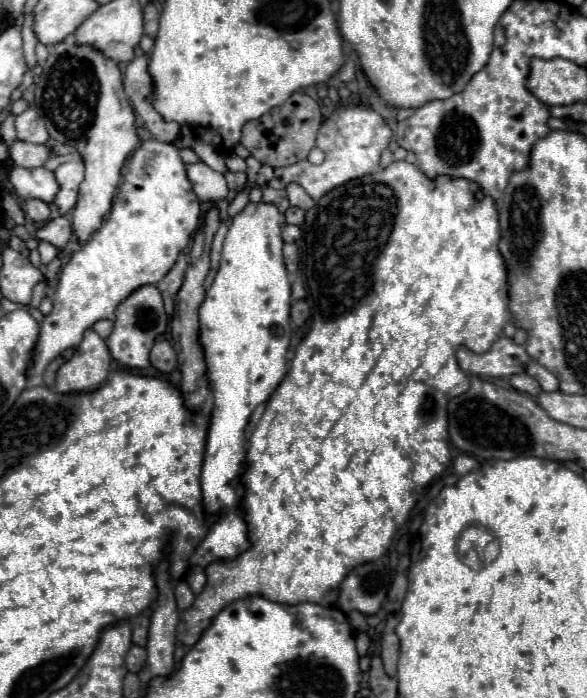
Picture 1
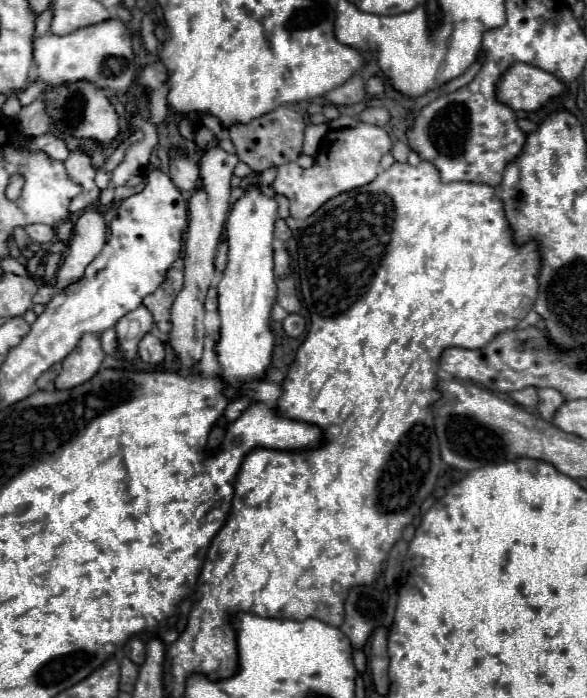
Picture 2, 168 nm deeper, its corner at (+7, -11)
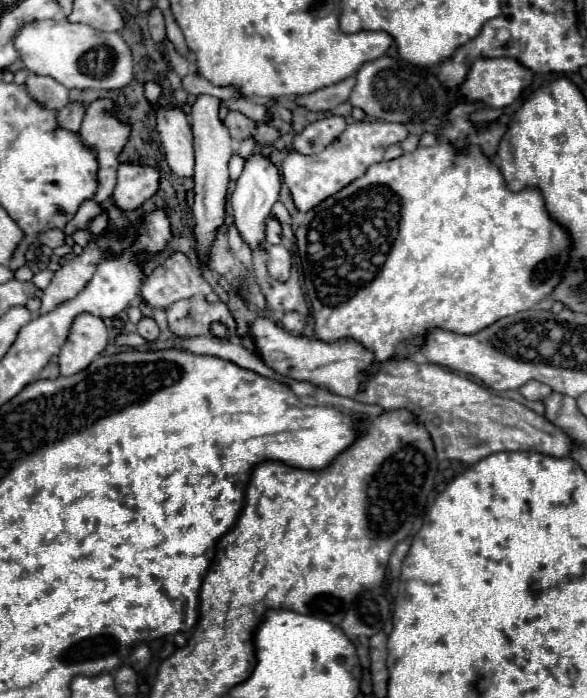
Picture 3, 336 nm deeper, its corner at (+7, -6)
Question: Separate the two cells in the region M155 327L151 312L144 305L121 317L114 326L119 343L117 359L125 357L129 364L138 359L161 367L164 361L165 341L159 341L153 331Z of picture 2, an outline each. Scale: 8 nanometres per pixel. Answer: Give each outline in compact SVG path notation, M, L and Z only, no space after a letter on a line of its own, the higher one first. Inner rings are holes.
M144 305L121 317L114 326L119 343L117 359L125 357L129 364L138 361L138 343L155 327L151 312Z
M155 331L146 333L143 339L139 341L138 358L145 363L150 363L155 367L161 367L165 357L165 341L159 341L159 339L155 337L154 333Z

